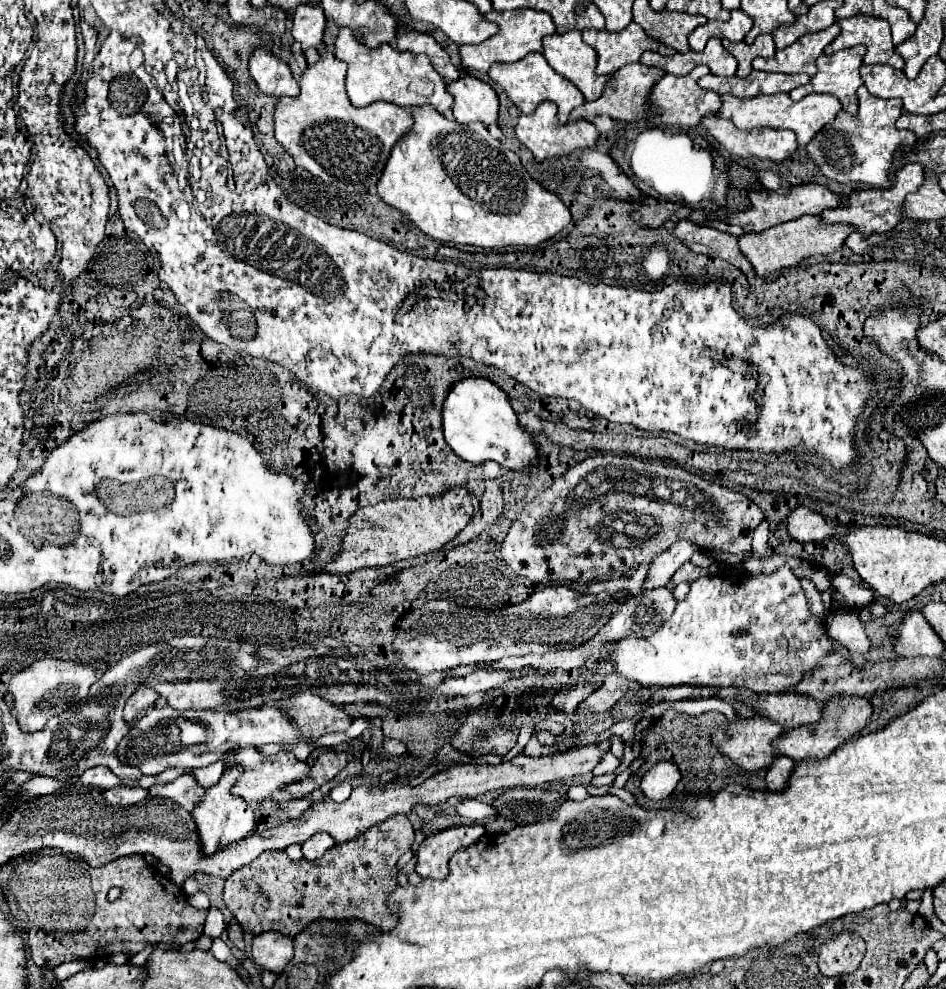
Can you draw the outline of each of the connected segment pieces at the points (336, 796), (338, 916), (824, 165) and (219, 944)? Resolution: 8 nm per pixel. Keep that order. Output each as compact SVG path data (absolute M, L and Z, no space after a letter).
M344 782L343 784L335 787L330 793L329 796L336 803L345 802L353 791L353 787L350 783Z
M397 814L345 844L335 844L321 860L301 858L293 862L281 850L263 852L253 864L239 868L225 880L223 902L241 928L253 936L265 930L295 936L305 930L313 918L329 916L335 922L361 920L379 930L391 930L391 922L397 922L397 916L389 912L385 900L397 888L397 860L411 850L411 846L413 826L405 814Z
M859 86L859 114L851 116L841 110L835 120L825 126L809 144L807 154L817 162L821 172L841 184L863 182L873 188L889 188L889 168L893 162L893 154L901 146L913 146L917 136L909 130L897 130L895 122L903 112L903 102L899 98L877 98L869 94L865 86Z
M220 938L213 940L210 952L221 962L229 964L232 968L236 968L240 962L234 957L231 949Z

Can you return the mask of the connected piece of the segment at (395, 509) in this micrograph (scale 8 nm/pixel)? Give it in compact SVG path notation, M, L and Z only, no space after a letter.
M451 488L443 496L423 496L417 500L387 500L357 510L343 536L341 554L327 564L331 574L349 574L359 568L381 568L419 554L437 552L451 542L477 512L477 498L465 488Z

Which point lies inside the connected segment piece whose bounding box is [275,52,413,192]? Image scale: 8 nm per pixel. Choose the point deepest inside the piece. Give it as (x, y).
(320, 128)

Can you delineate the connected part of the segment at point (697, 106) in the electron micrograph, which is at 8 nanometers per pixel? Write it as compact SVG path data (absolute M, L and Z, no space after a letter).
M697 66L695 70L691 70L687 76L673 76L673 74L665 74L655 86L653 86L653 92L651 92L651 108L655 110L657 108L657 116L649 118L653 124L657 126L671 126L671 124L679 124L683 128L691 128L691 126L697 126L701 122L701 118L705 114L715 114L719 112L721 108L721 96L717 92L711 92L711 90L703 90L699 88L697 80L703 76L703 74L709 74L709 68L705 66Z

